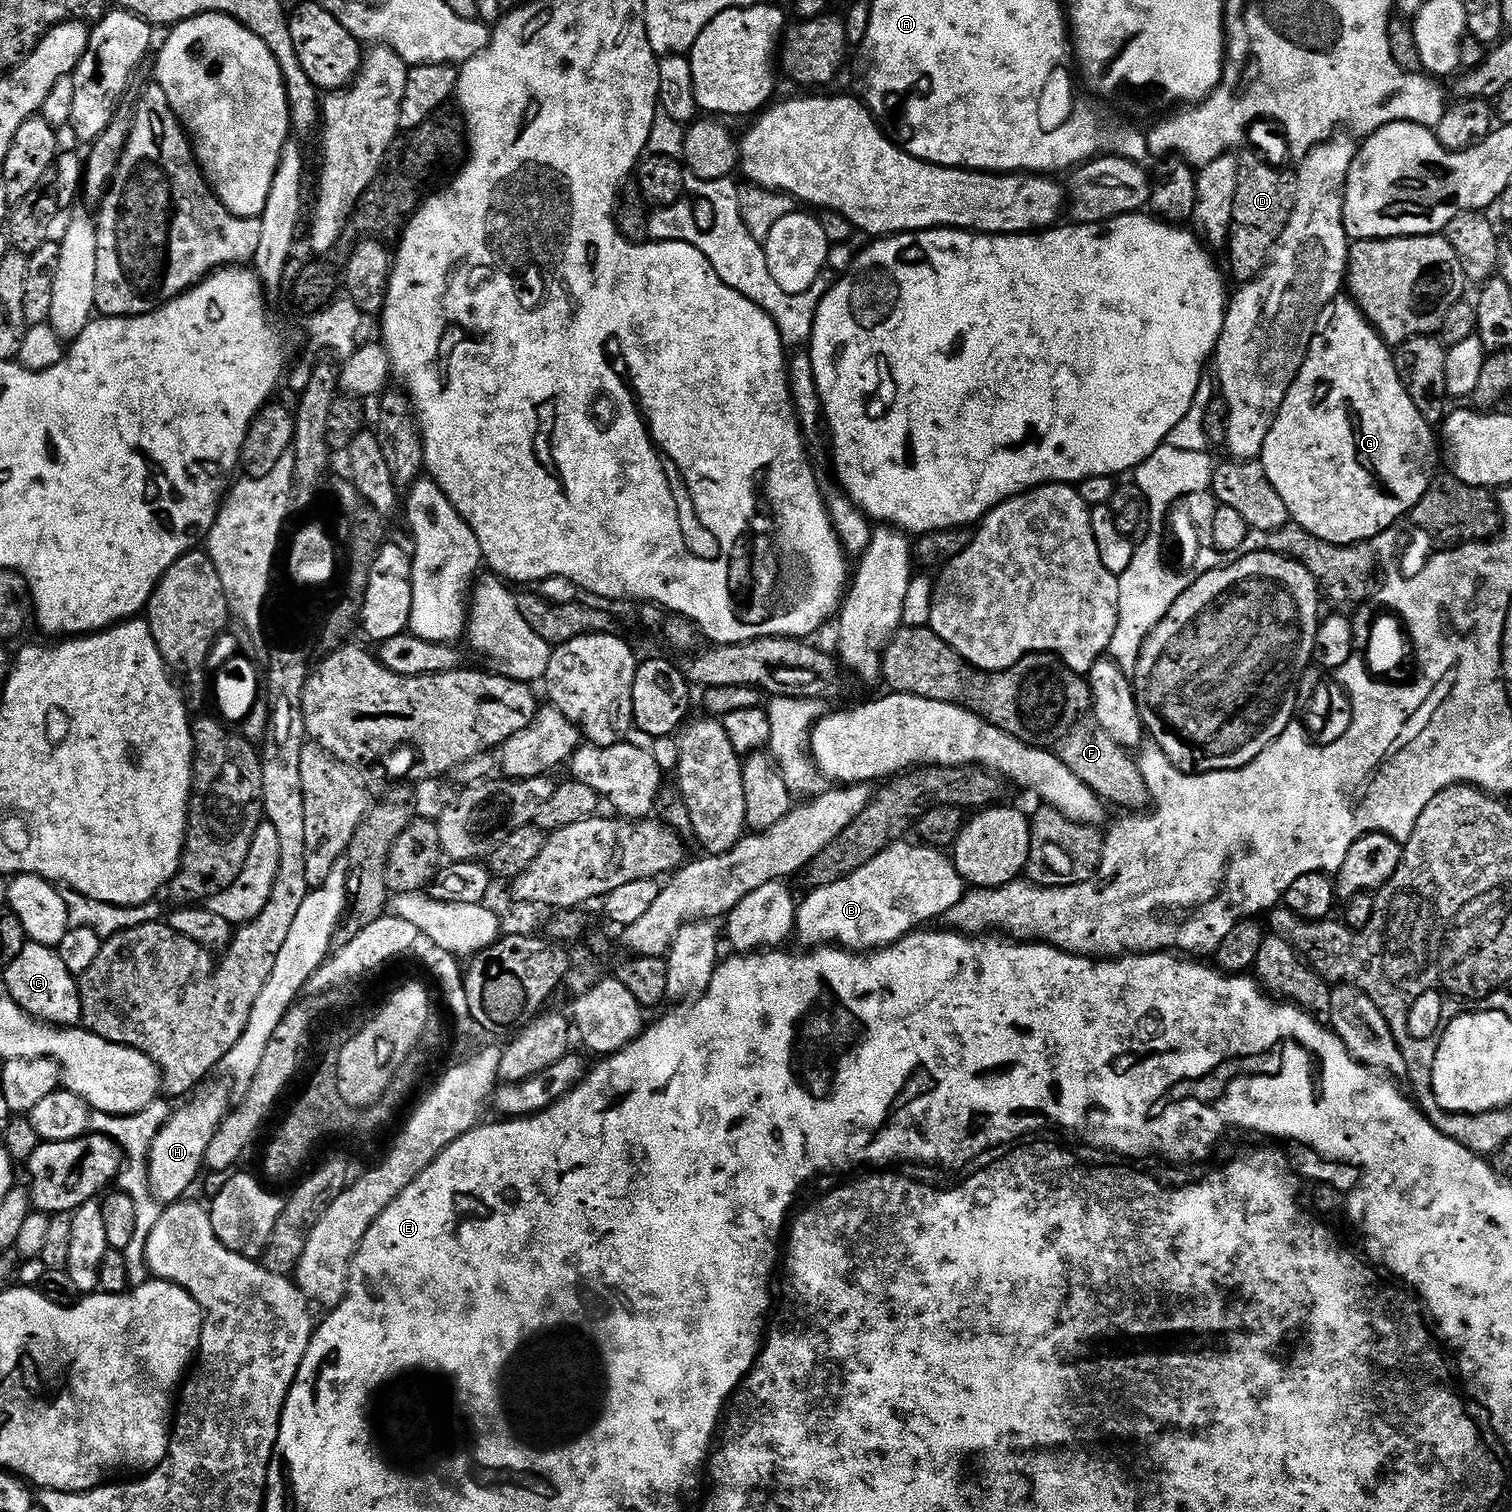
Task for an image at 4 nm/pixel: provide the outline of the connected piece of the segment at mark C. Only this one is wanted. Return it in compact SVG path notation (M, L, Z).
M25 943L22 954L3 969L2 982L8 987L12 1001L27 1012L33 1020L51 1024L57 1028L75 1028L82 1021L82 1002L77 977L66 970L59 951L41 944Z

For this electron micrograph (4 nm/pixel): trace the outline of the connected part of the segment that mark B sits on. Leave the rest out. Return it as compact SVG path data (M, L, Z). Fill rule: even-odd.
M923 842L892 844L878 858L866 862L862 870L854 870L830 886L812 888L805 900L799 901L796 910L795 939L800 939L805 949L815 950L825 946L835 946L857 954L867 954L887 948L919 929L928 926L931 920L939 921L966 895L966 885L958 874L956 865L941 849Z

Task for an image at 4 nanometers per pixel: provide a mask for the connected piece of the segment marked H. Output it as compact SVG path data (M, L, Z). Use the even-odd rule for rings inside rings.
M211 1084L200 1090L205 1092L197 1091L187 1101L189 1104L185 1108L177 1107L152 1143L152 1150L148 1155L148 1188L152 1191L152 1197L161 1205L174 1204L187 1197L184 1195L187 1194L188 1187L195 1182L200 1168L202 1172L205 1167L206 1150L220 1128L220 1123L230 1111L227 1090L220 1084Z

